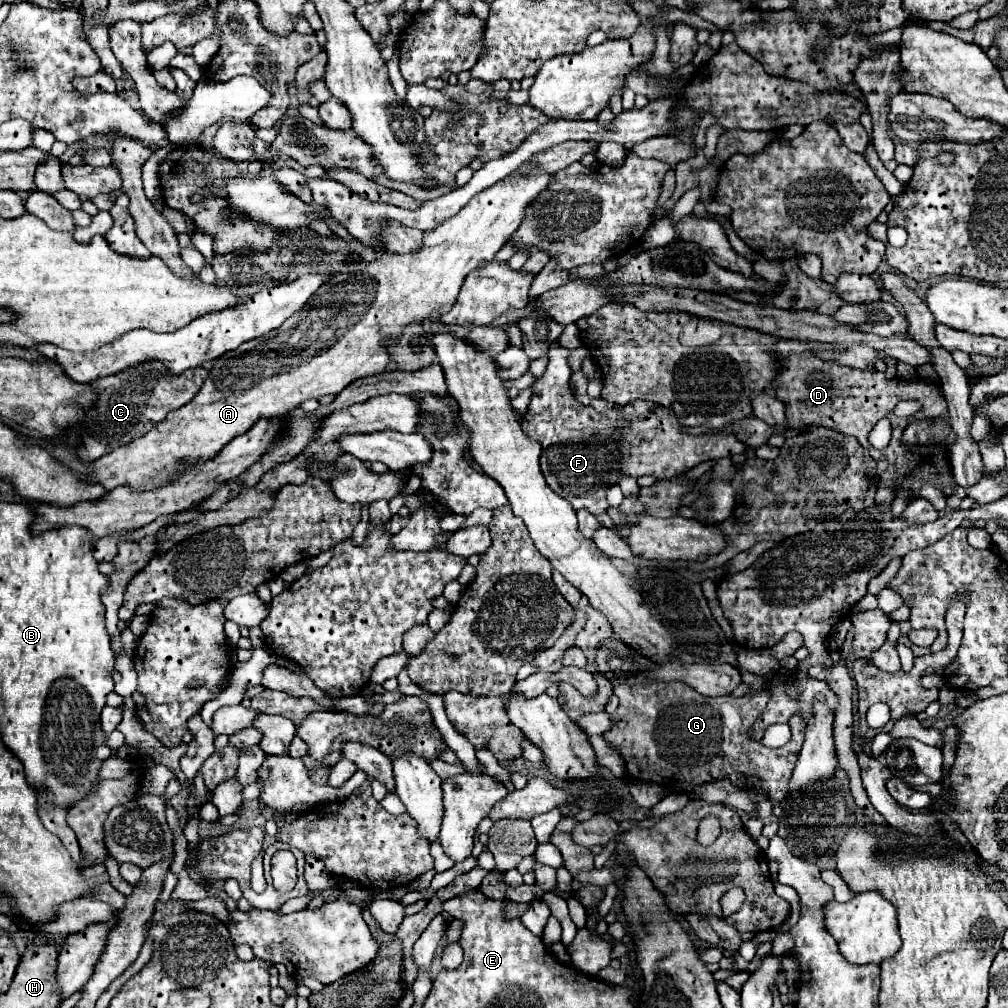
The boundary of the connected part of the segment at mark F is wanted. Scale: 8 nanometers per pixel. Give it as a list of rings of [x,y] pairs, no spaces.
[[[558,339],[550,345],[550,357],[548,357],[548,369],[546,373],[536,379],[534,383],[534,397],[530,401],[528,413],[524,417],[522,429],[530,439],[540,443],[542,455],[540,455],[540,469],[542,475],[552,491],[556,491],[562,499],[566,499],[572,507],[586,507],[590,513],[596,515],[600,525],[612,529],[614,523],[606,515],[606,489],[612,483],[618,483],[618,475],[652,475],[654,479],[672,479],[678,473],[686,473],[688,469],[696,467],[702,461],[712,461],[736,453],[744,453],[744,443],[732,439],[728,433],[722,433],[718,437],[694,437],[680,431],[678,419],[668,409],[660,409],[658,405],[650,401],[636,401],[626,407],[608,403],[604,399],[594,399],[590,407],[584,407],[572,393],[570,387],[570,375],[572,369],[568,365],[568,349],[562,349],[558,345]]]

